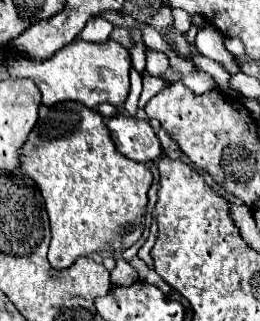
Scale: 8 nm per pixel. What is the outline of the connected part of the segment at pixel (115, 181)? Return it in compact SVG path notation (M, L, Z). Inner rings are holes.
M76 101L58 103L52 107L40 105L40 119L30 131L26 143L20 147L20 171L40 187L44 197L52 229L48 261L54 269L68 269L82 255L90 257L100 251L126 251L140 239L152 173L144 163L132 161L118 153L102 117L94 113L94 109L88 109Z

